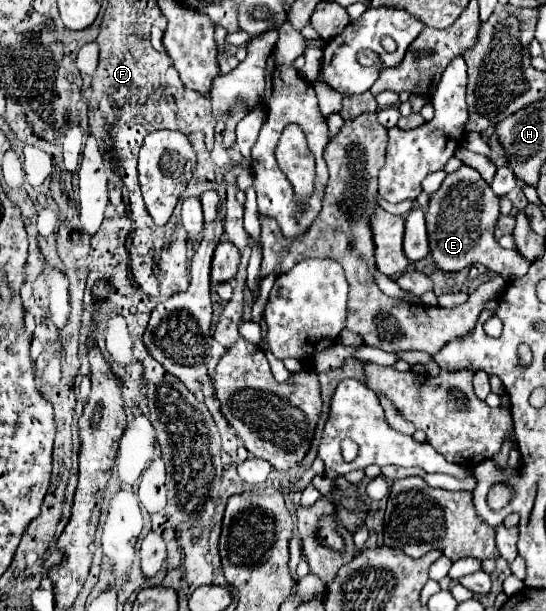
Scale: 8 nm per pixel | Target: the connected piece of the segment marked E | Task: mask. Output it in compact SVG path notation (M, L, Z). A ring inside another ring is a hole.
M461 166L457 172L447 174L441 188L431 194L427 208L427 234L429 248L435 266L443 272L457 272L471 264L483 264L505 282L513 282L526 274L530 262L514 249L504 249L494 238L494 227L499 218L499 196L491 186L469 166Z

